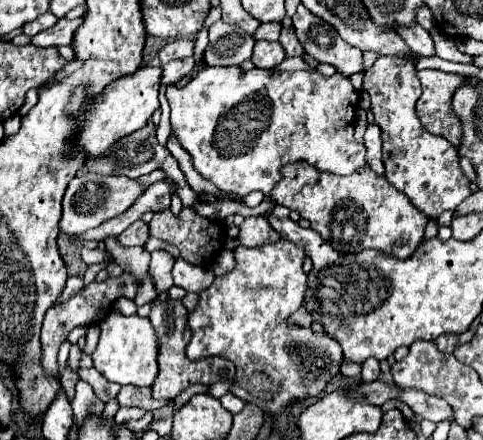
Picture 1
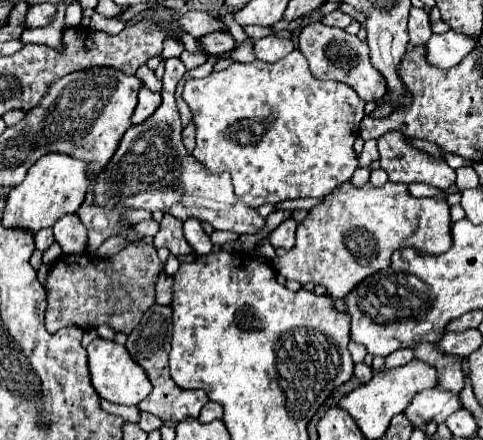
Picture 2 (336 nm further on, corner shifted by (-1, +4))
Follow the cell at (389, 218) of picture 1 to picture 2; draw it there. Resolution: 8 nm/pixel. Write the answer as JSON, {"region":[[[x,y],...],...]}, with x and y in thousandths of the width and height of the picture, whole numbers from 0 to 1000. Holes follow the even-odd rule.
{"region":[[[712,414],[708,423],[692,427],[679,445],[671,445],[667,464],[650,468],[638,491],[617,509],[613,523],[613,555],[609,568],[588,577],[584,586],[567,586],[563,600],[592,636],[613,636],[621,645],[646,641],[675,650],[683,673],[712,677],[745,636],[758,627],[795,614],[807,605],[807,582],[824,564],[857,559],[886,577],[915,577],[936,555],[932,536],[932,473],[923,455],[907,450],[857,450],[841,418],[799,414],[795,423],[778,427],[766,414],[754,423],[733,423],[729,414]]]}

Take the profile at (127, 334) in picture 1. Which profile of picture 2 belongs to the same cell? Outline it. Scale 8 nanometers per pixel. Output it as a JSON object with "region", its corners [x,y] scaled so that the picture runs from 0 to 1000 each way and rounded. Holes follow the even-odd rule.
{"region":[[[199,764],[182,782],[178,795],[182,795],[182,832],[186,832],[190,873],[195,873],[199,891],[207,895],[207,905],[219,905],[240,918],[282,923],[290,909],[298,909],[311,895],[311,886],[315,886],[311,859],[302,859],[302,845],[269,814],[265,795],[253,782]]]}

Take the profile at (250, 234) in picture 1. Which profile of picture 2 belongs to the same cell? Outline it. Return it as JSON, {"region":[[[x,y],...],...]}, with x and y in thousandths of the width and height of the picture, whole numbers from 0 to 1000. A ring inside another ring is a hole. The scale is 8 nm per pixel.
{"region":[[[605,495],[588,500],[571,523],[559,527],[559,536],[555,536],[559,555],[563,555],[567,564],[592,564],[592,568],[600,568],[600,564],[609,559],[609,527],[613,527],[613,514],[617,514],[617,509],[613,509]]]}

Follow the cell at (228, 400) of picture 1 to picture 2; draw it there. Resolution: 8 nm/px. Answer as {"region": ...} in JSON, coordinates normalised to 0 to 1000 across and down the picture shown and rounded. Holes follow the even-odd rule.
{"region":[[[431,914],[422,927],[418,927],[418,936],[414,936],[414,959],[439,959],[439,955],[447,955],[447,950],[460,950],[460,941],[464,941],[464,932],[460,932],[460,923],[451,918],[451,914]]]}

